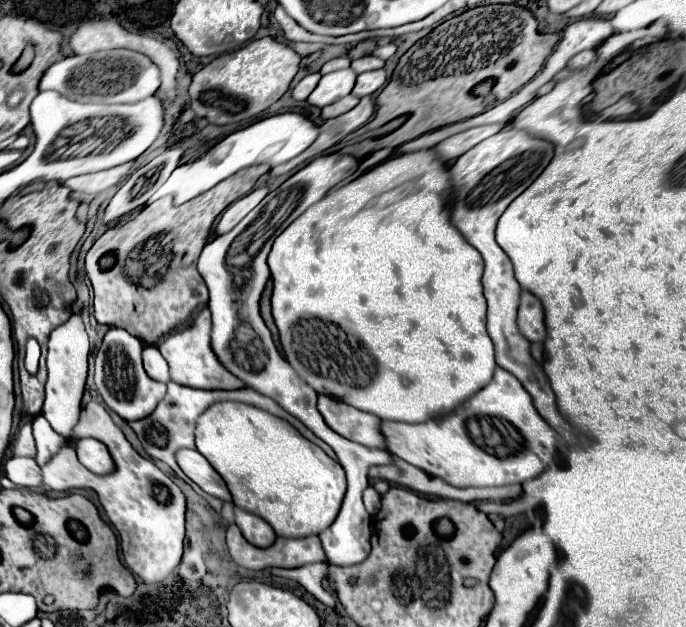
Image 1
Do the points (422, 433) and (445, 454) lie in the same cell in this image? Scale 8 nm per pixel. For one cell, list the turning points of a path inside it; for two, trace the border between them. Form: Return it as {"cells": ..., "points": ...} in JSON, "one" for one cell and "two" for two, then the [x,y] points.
{"cells":"one","points":[[434,442]]}

